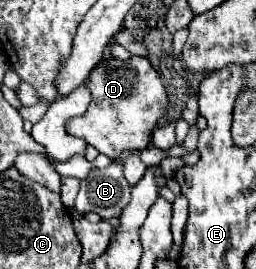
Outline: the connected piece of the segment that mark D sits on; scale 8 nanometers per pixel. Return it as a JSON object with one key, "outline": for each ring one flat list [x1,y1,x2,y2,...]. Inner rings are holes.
{"outline":[[133,56,127,62,113,58,105,66,101,64,101,68,95,68,89,74,89,88,93,94,89,110,85,116,69,120,67,132,83,138,109,158,119,158,123,152,147,148,153,130,167,118,171,110,171,100,161,84,159,74,153,70,149,60,141,56]]}

